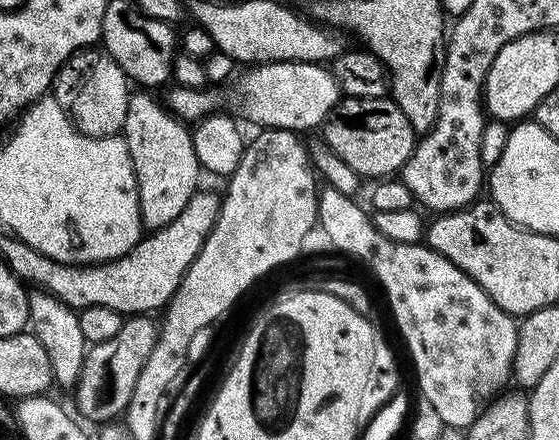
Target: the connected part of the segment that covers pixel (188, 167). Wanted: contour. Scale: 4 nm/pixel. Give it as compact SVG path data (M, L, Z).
M137 91L129 98L129 110L123 136L127 143L127 151L130 153L133 170L137 175L137 188L139 197L139 210L141 212L141 223L146 230L152 231L167 227L187 207L187 203L198 192L197 176L202 176L201 163L196 157L193 146L193 135L190 126L178 119L164 104L161 105L152 97L152 92Z

